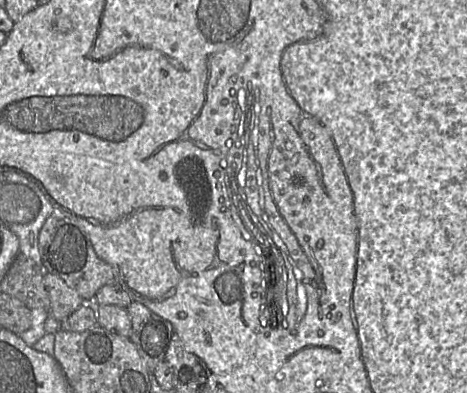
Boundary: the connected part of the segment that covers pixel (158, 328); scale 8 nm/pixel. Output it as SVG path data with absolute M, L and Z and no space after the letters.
M132 301L126 310L131 320L129 340L135 345L150 375L165 361L171 340L178 335L169 321L139 302Z

